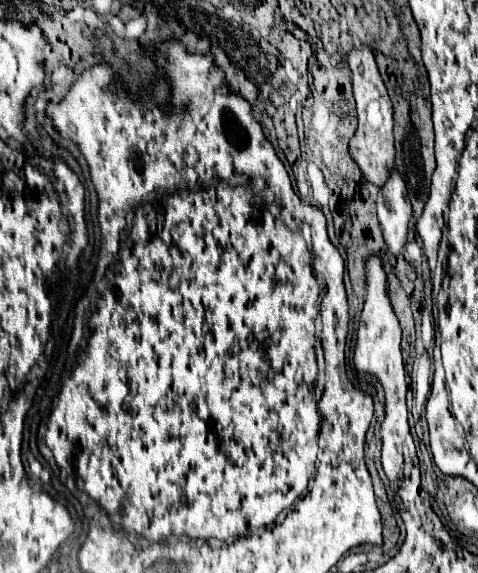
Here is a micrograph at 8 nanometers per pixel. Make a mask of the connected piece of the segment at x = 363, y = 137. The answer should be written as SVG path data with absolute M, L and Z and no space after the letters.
M357 46L349 56L347 64L353 72L353 92L357 102L357 116L359 116L359 128L355 138L351 140L351 158L357 162L357 166L363 172L363 180L369 186L385 186L391 172L395 170L395 140L393 140L393 106L391 98L387 94L387 88L381 80L381 74L377 70L373 52L365 46Z

